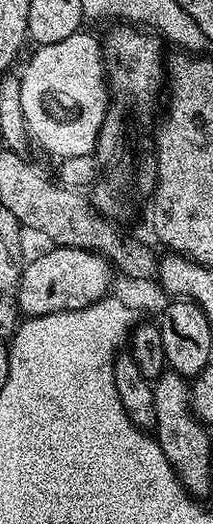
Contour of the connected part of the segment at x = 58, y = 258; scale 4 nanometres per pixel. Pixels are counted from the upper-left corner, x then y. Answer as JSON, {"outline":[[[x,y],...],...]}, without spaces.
{"outline":[[[60,245],[49,249],[32,262],[27,261],[21,269],[20,287],[17,288],[17,309],[21,315],[57,315],[68,309],[84,309],[95,305],[109,293],[107,290],[112,268],[105,257],[99,253]]]}

